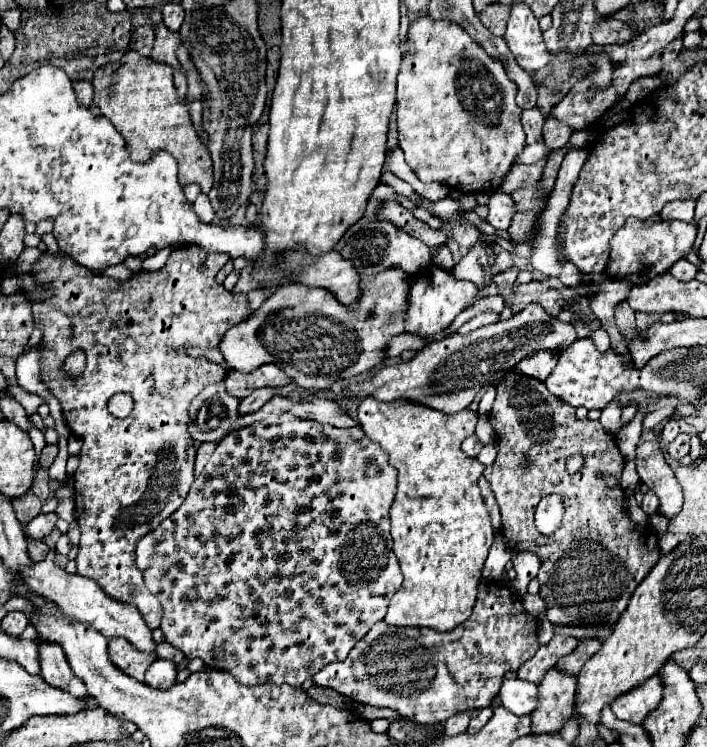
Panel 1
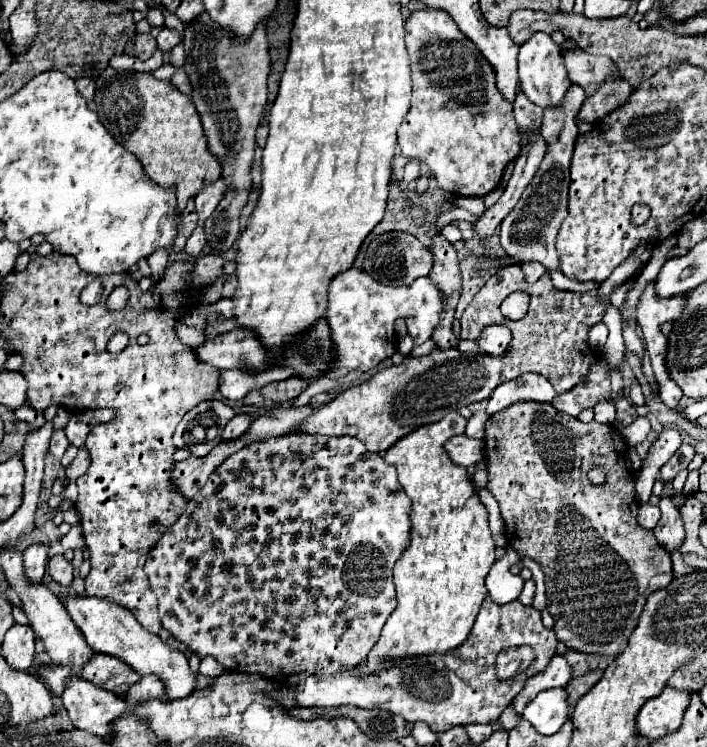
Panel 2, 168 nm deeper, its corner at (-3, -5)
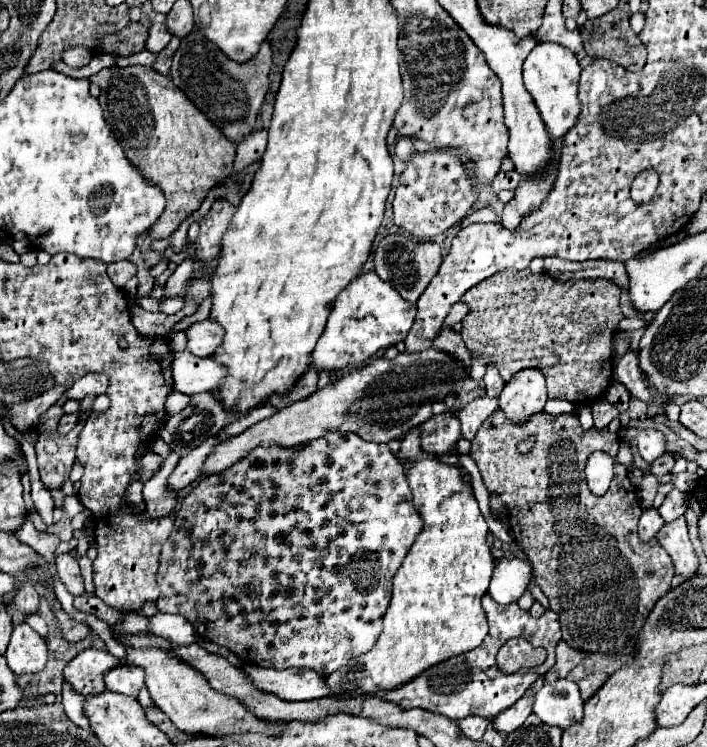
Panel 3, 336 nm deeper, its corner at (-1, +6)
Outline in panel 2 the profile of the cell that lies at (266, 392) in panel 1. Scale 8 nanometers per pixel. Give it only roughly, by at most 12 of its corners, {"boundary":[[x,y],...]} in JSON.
{"boundary":[[248,413],[234,415],[222,431],[222,441],[240,437],[250,427]]}

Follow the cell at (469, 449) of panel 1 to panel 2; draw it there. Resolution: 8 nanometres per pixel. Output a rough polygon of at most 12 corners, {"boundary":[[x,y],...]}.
{"boundary":[[458,435],[446,443],[456,465],[484,459],[484,441]]}

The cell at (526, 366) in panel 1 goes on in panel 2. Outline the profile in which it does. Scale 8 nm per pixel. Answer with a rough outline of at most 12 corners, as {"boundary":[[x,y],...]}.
{"boundary":[[538,373],[500,383],[486,403],[488,415],[518,401],[554,399],[556,391]]}

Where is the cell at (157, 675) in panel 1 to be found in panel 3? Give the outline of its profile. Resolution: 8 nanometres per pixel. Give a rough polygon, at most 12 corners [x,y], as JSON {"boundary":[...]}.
{"boundary":[[120,664],[106,672],[110,692],[138,696],[144,670]]}

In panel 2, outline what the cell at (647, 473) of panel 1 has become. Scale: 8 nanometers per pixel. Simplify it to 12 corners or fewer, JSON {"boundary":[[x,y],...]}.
{"boundary":[[660,495],[660,523],[654,535],[666,551],[684,539],[680,509]]}

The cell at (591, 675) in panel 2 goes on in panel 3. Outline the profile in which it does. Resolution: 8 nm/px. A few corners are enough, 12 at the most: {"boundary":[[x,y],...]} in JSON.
{"boundary":[[594,672],[578,682],[584,700],[592,698],[606,682],[604,672]]}

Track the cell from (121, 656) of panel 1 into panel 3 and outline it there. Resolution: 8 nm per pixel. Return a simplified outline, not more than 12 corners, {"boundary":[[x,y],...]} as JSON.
{"boundary":[[86,648],[64,668],[72,690],[84,696],[104,690],[102,676],[120,660]]}

